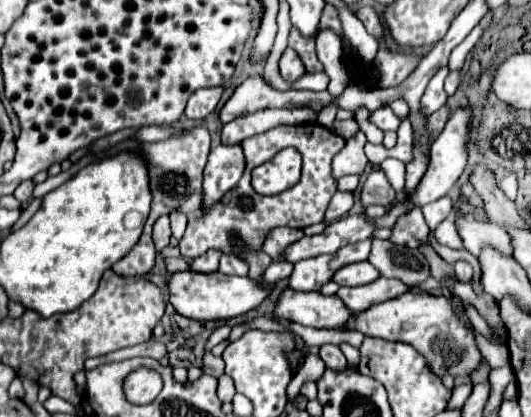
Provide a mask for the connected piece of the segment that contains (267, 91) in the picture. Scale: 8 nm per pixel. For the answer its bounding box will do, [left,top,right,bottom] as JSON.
[220,77,332,123]

